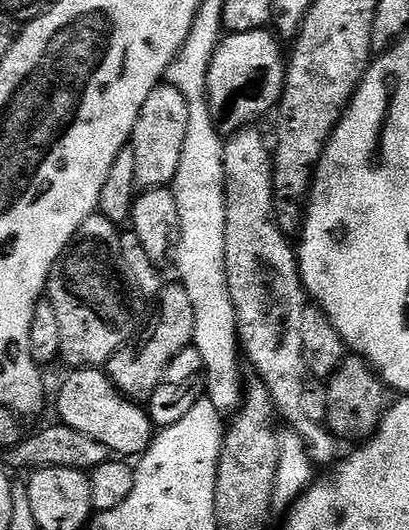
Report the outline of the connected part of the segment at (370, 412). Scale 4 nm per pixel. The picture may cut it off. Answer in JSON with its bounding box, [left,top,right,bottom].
[324,355,387,443]

